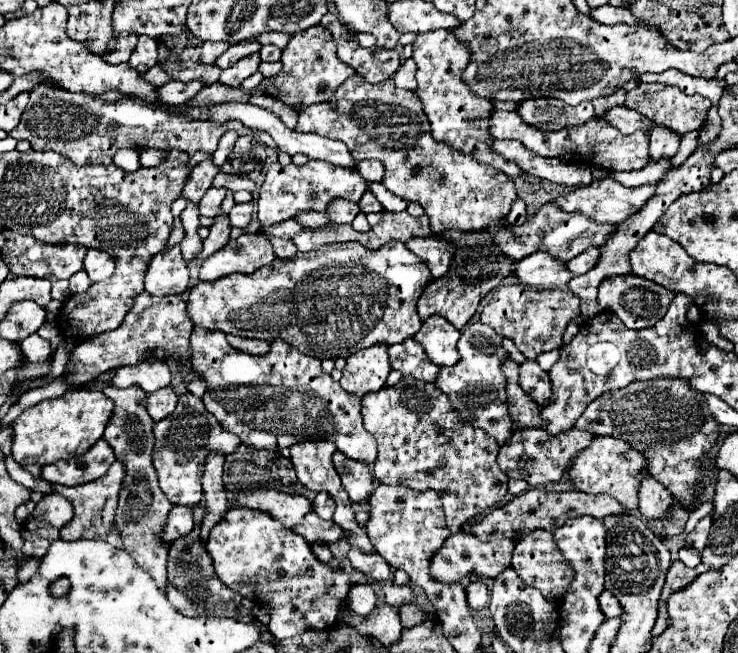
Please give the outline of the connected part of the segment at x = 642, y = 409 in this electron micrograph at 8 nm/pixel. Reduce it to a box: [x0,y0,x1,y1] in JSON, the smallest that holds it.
[574,379,718,505]

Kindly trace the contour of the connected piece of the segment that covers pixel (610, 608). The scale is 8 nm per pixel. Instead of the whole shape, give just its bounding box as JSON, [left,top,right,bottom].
[598,589,622,617]

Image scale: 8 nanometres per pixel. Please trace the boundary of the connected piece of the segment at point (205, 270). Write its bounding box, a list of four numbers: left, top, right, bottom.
[200,233,276,281]

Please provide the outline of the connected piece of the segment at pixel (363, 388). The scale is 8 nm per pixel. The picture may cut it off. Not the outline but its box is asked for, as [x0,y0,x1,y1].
[340,345,390,399]

